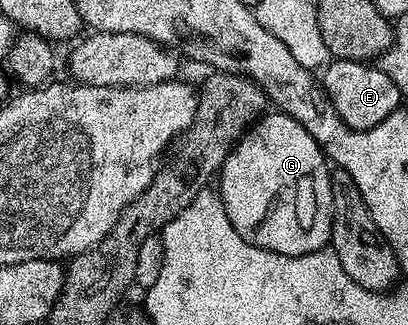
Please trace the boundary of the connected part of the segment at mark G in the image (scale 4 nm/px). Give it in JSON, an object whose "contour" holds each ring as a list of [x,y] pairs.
{"contour":[[[268,111],[263,114],[249,128],[248,132],[233,145],[229,151],[228,158],[224,160],[218,174],[218,192],[222,203],[226,207],[226,215],[230,219],[230,223],[234,227],[234,231],[238,231],[238,235],[242,235],[242,239],[246,243],[250,243],[254,247],[262,247],[271,253],[278,255],[290,255],[297,257],[298,255],[306,255],[313,253],[319,249],[325,248],[332,239],[332,174],[330,172],[330,162],[325,157],[324,152],[318,147],[318,143],[310,135],[310,131],[306,131],[306,127],[302,127],[302,123],[298,123],[290,115],[286,115],[282,111]]]}

